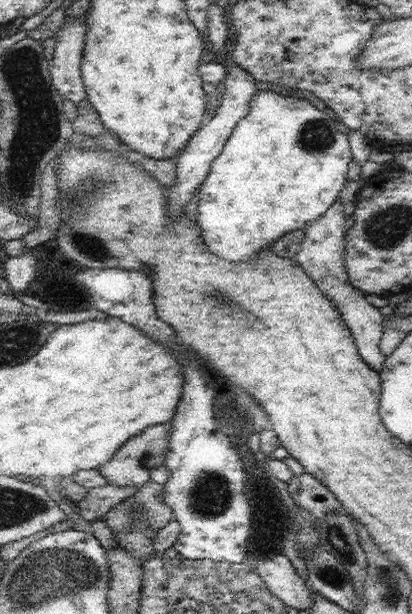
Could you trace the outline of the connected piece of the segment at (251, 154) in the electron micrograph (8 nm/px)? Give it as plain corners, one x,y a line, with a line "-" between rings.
259,90
252,99
249,113
238,121
201,184
195,220
209,252
230,262
246,262
261,250
269,249
284,234
304,230
307,222
318,220
329,210
346,184
348,164
352,160
348,135
340,132
337,124
304,99

